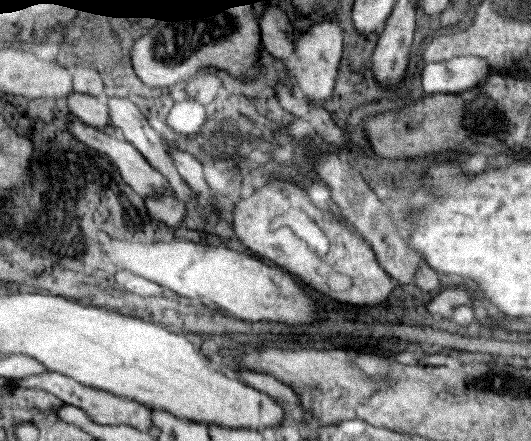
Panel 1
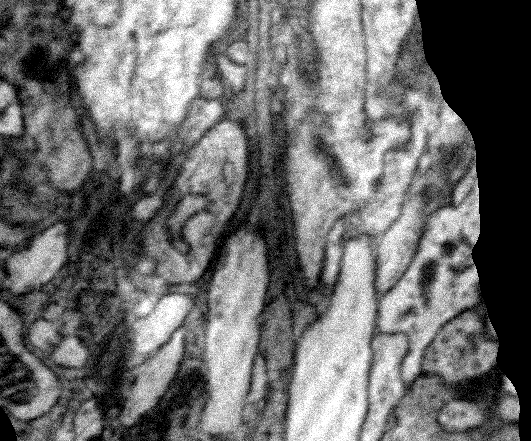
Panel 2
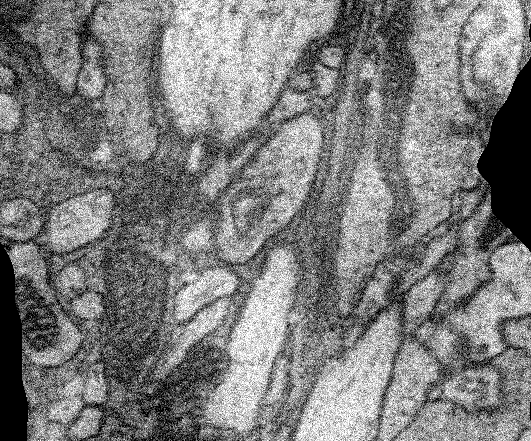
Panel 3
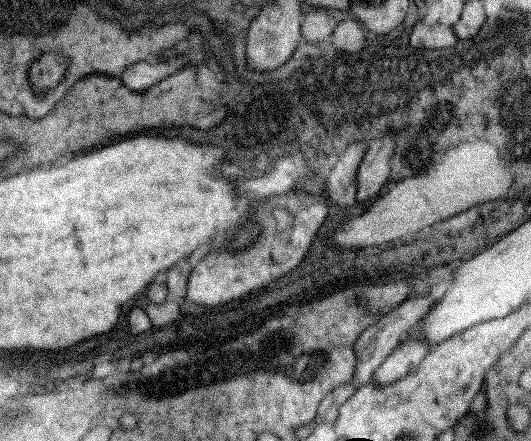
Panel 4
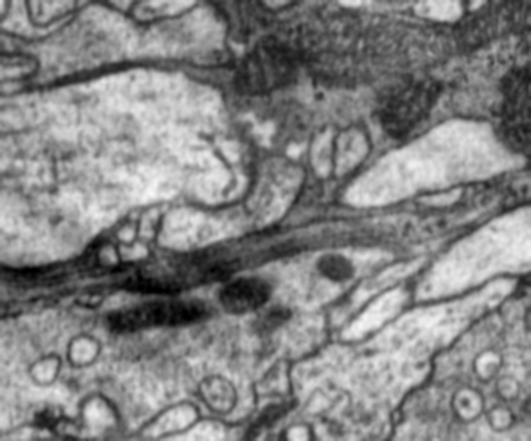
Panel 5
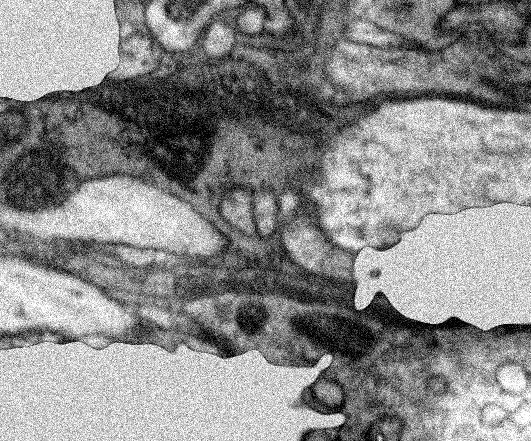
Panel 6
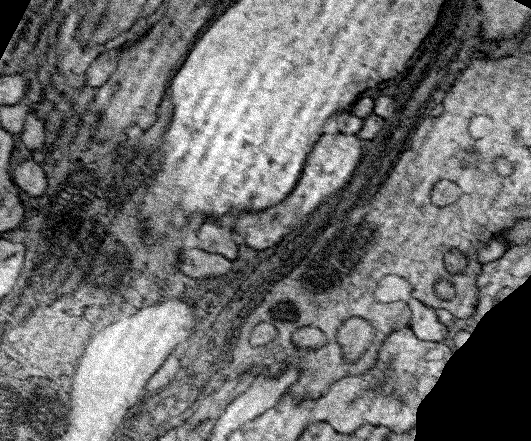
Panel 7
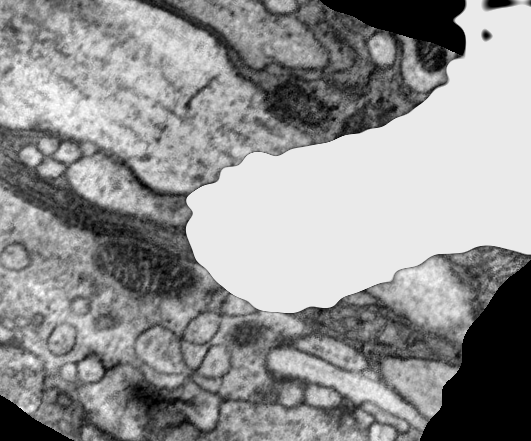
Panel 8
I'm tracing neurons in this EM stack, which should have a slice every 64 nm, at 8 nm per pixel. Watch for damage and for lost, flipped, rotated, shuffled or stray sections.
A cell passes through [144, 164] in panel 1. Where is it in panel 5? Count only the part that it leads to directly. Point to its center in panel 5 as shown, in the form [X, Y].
[350, 149]

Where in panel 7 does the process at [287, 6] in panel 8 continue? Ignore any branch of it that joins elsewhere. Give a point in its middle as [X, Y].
[99, 73]

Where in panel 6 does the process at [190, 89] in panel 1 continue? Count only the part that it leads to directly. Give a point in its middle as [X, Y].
[251, 22]

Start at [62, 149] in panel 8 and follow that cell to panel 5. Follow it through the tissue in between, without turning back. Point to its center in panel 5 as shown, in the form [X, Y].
[148, 219]

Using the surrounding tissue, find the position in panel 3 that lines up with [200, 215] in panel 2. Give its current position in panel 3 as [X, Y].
[258, 204]

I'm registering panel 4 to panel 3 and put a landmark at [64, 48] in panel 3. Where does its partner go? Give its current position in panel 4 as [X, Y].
[92, 56]

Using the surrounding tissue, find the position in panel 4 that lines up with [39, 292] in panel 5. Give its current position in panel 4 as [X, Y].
[78, 368]

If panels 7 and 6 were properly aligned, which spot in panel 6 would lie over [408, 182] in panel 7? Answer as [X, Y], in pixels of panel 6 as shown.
[426, 349]

